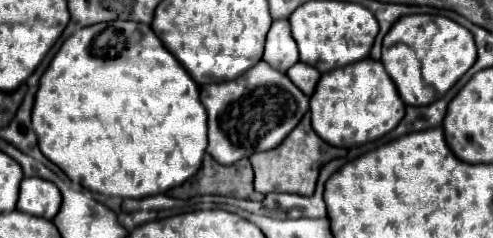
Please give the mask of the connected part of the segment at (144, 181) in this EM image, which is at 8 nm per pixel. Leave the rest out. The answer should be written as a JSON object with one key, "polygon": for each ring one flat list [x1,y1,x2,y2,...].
{"polygon":[[114,20,110,24,94,24,90,28,82,28,74,32,58,50,54,60,50,62,48,70,40,78,40,88,36,92,34,108,32,108,32,126,38,136,38,146,42,154,54,162,72,182,80,184,90,192,98,192,104,196,120,196,120,198,146,198,154,194,162,194,170,188,176,188,190,180,202,164,202,156,206,152,206,110,198,98,198,84,188,76,188,72,174,60,174,56,164,48,164,44,154,36,148,24,138,22,122,22]]}

